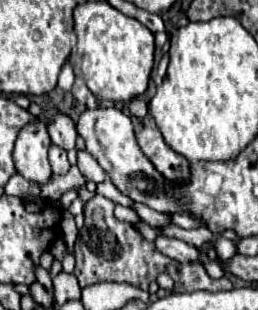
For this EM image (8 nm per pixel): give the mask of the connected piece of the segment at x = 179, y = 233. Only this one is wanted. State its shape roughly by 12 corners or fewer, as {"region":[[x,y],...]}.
{"region":[[170,224],[160,232],[194,246],[214,240],[206,226],[184,230]]}

